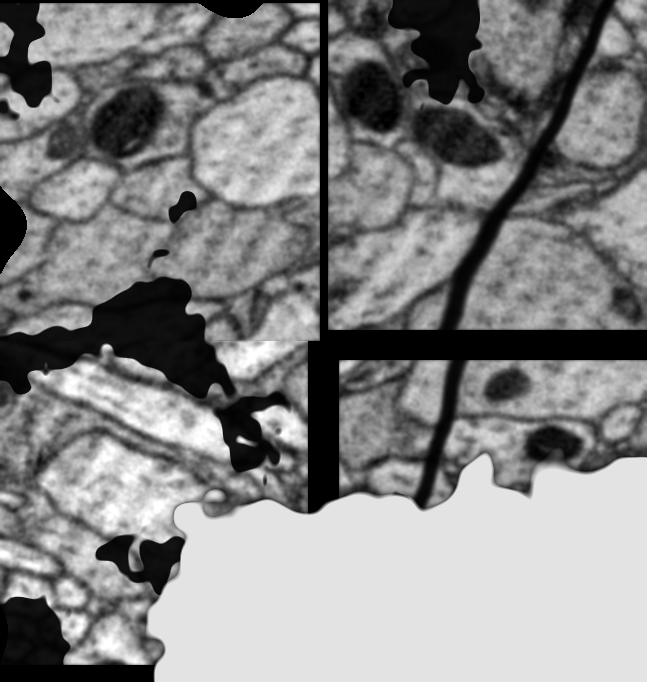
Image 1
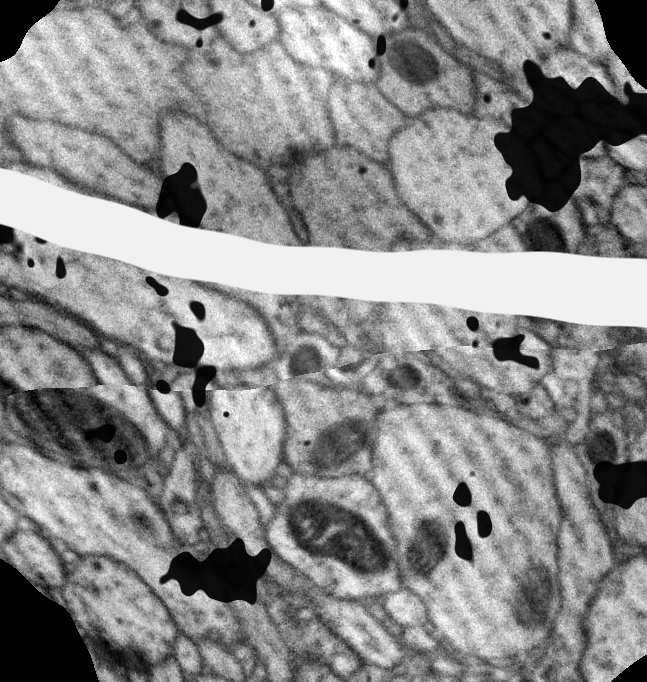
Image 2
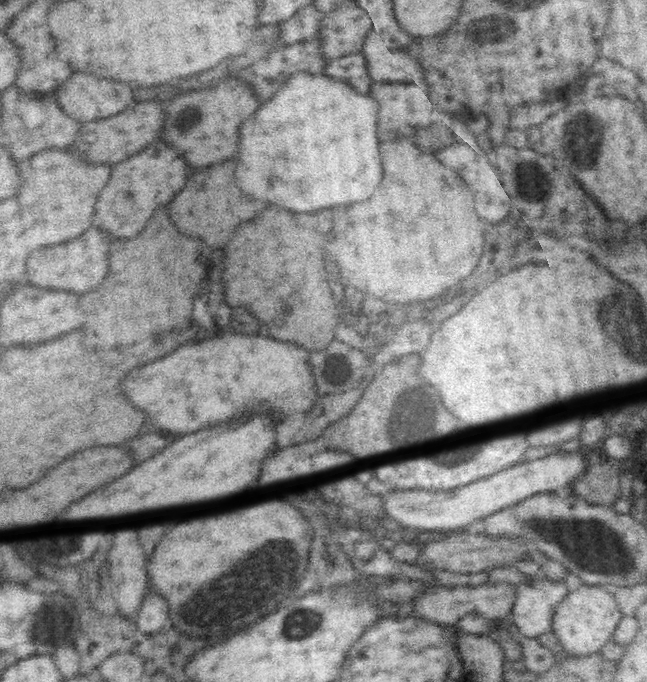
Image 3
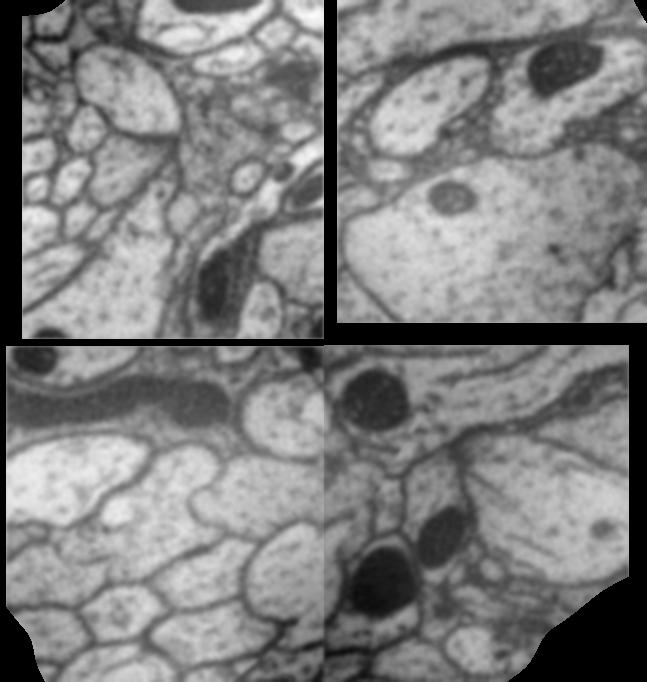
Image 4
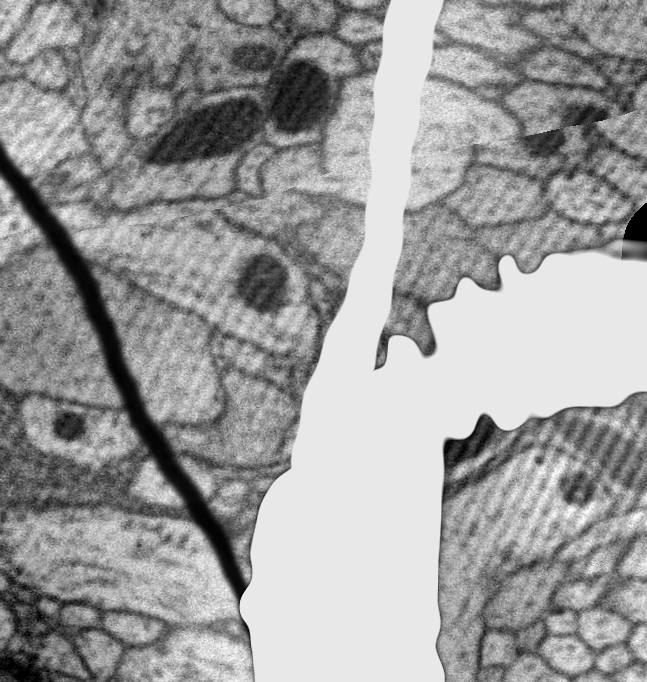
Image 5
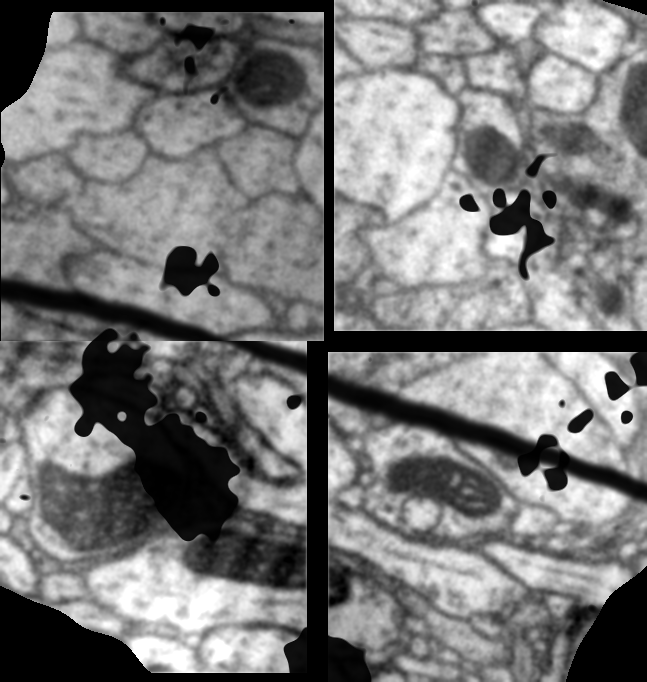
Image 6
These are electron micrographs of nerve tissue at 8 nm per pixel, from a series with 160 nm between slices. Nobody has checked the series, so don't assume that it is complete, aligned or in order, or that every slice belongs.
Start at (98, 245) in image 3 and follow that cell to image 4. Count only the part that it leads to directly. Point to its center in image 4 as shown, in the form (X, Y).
(37, 574)

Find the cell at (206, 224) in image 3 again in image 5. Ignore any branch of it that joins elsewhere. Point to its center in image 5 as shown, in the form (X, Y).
(490, 197)

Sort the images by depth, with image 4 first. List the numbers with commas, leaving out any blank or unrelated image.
4, 5, 1, 6, 2, 3

